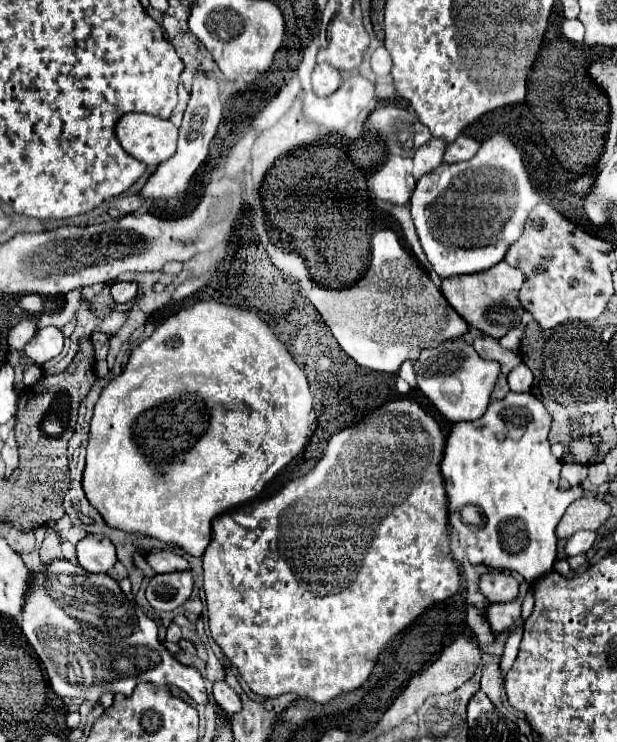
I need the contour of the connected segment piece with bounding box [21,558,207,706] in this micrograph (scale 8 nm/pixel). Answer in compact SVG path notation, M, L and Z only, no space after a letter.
M55 558L47 564L47 568L31 572L21 618L21 630L45 664L53 692L61 698L67 696L97 702L105 692L121 692L129 696L139 682L151 682L157 686L175 684L183 692L187 692L197 704L207 704L205 680L201 672L197 668L177 662L169 654L169 650L159 640L157 624L137 606L135 600L129 600L121 592L119 582L113 580L109 574L91 574L85 572L79 564L71 564L65 558Z

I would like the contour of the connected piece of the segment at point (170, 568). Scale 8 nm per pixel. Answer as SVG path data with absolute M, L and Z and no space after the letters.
M151 550L147 554L143 554L147 564L153 568L155 574L163 574L163 572L177 572L177 570L189 570L189 562L171 552L171 550Z

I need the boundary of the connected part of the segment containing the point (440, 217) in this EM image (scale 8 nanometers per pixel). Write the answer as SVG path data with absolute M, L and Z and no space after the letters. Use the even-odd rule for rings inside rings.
M495 134L481 144L471 160L441 164L435 172L423 176L411 196L411 218L431 268L441 278L449 278L455 274L475 274L501 262L507 248L521 236L529 210L535 208L539 200L537 190L529 182L519 148L505 134Z

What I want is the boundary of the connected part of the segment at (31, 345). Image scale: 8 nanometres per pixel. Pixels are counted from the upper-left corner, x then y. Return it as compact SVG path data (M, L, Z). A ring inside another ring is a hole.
M47 326L39 330L25 346L25 356L33 360L37 366L43 366L45 362L59 356L63 350L63 334L55 326Z

